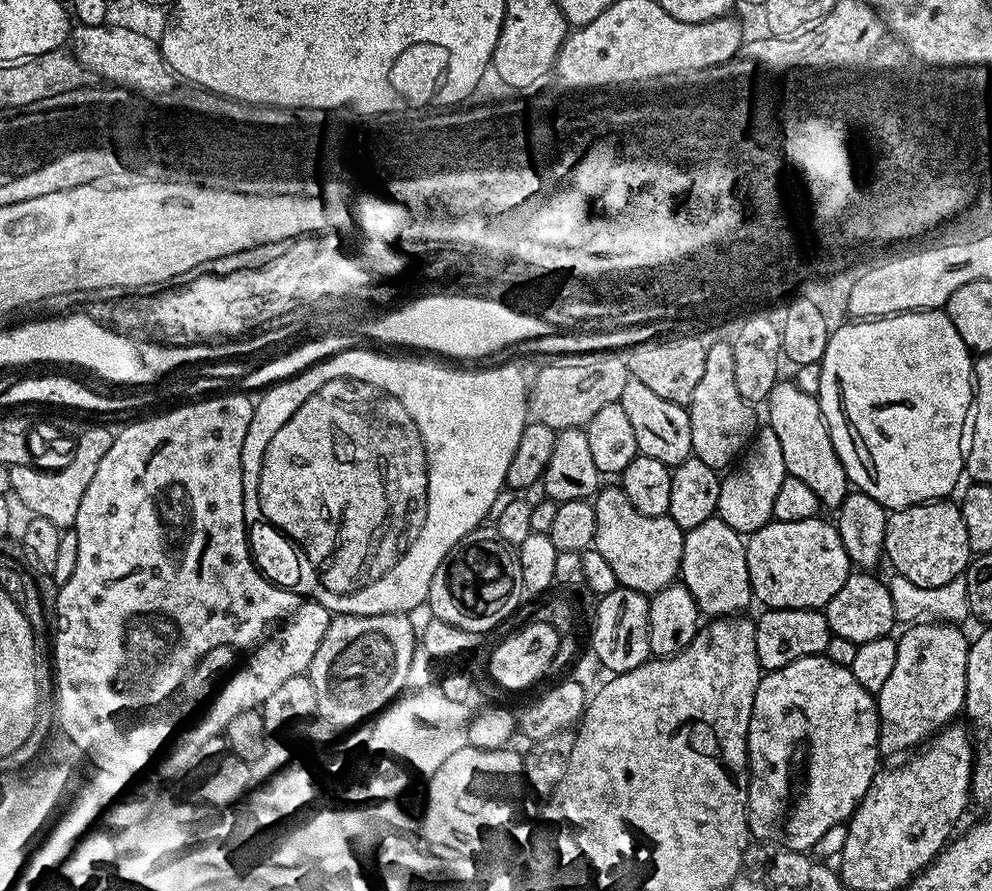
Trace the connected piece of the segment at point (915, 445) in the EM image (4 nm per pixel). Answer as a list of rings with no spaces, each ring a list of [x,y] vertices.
[[[921,310],[919,312],[897,312],[894,316],[878,316],[874,320],[853,319],[840,328],[832,328],[825,354],[819,360],[822,382],[818,399],[820,414],[823,416],[834,450],[846,470],[851,487],[874,498],[887,510],[909,508],[915,504],[926,504],[929,500],[942,500],[951,497],[960,476],[966,472],[966,425],[974,408],[974,356],[962,342],[962,334],[954,330],[947,311]]]

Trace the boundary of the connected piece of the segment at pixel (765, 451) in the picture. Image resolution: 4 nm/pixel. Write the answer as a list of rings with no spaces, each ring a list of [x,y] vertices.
[[[761,427],[747,445],[746,451],[739,457],[738,463],[728,473],[729,476],[725,475],[720,481],[716,507],[719,519],[724,520],[734,531],[741,534],[754,533],[772,519],[774,497],[777,496],[785,476],[788,475],[778,434],[774,434],[772,428]]]

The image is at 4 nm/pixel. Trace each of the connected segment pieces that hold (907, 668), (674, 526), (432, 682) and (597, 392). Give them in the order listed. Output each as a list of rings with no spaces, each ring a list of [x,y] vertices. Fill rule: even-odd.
[[[949,622],[909,623],[903,630],[896,640],[898,658],[894,671],[882,690],[875,693],[880,715],[880,750],[884,754],[919,749],[963,713],[966,698],[969,637]]]
[[[616,486],[616,488],[601,487],[594,497],[594,503],[596,517],[598,518],[594,547],[598,550],[598,554],[602,554],[602,558],[606,558],[606,562],[610,562],[614,574],[618,574],[620,587],[651,594],[662,590],[679,577],[685,529],[680,528],[678,522],[671,520],[668,515],[651,516],[650,514],[642,514],[634,508],[630,498],[626,498],[624,489],[620,486]]]
[[[418,654],[414,657],[412,673],[408,675],[404,691],[378,717],[381,750],[416,774],[440,772],[454,754],[469,747],[469,709],[457,706],[453,700],[446,698],[446,694],[442,694],[437,673],[432,673],[431,667],[433,665],[427,656]]]
[[[619,351],[557,356],[545,364],[530,384],[530,412],[537,421],[555,430],[587,426],[602,406],[619,402],[630,379],[627,359]]]

